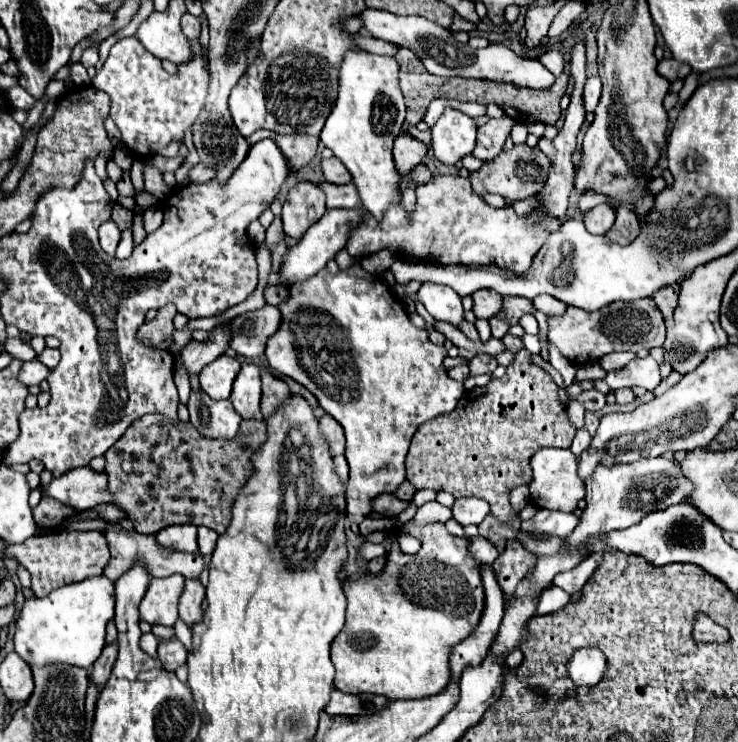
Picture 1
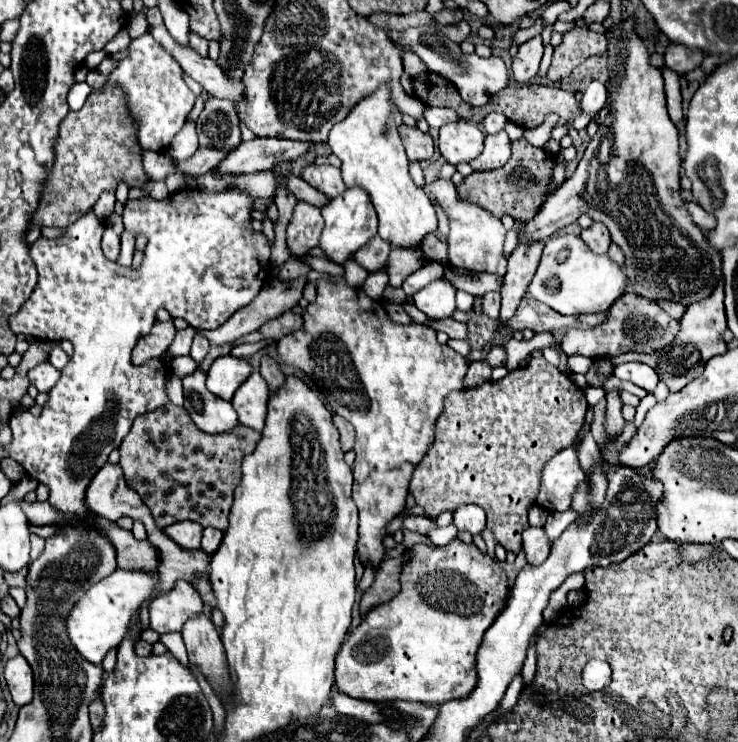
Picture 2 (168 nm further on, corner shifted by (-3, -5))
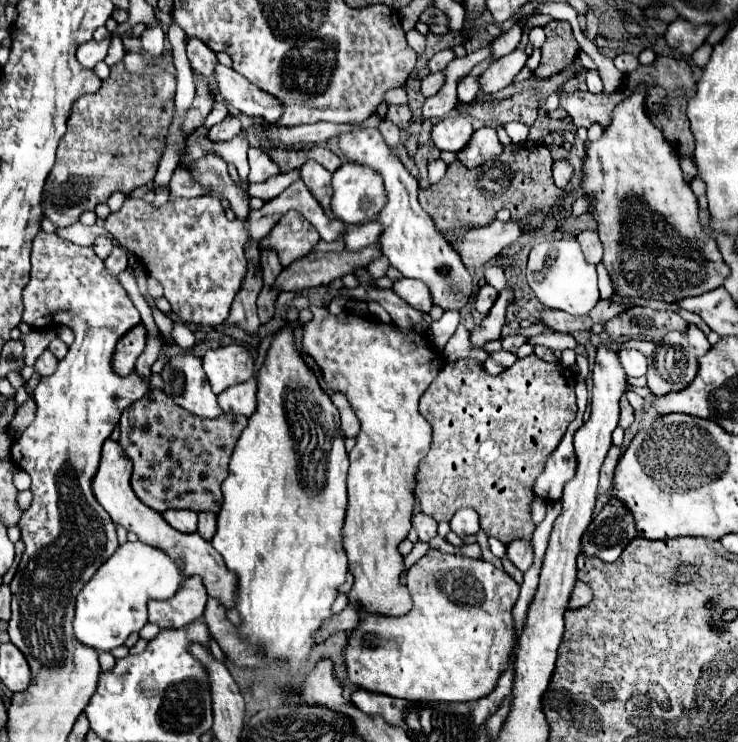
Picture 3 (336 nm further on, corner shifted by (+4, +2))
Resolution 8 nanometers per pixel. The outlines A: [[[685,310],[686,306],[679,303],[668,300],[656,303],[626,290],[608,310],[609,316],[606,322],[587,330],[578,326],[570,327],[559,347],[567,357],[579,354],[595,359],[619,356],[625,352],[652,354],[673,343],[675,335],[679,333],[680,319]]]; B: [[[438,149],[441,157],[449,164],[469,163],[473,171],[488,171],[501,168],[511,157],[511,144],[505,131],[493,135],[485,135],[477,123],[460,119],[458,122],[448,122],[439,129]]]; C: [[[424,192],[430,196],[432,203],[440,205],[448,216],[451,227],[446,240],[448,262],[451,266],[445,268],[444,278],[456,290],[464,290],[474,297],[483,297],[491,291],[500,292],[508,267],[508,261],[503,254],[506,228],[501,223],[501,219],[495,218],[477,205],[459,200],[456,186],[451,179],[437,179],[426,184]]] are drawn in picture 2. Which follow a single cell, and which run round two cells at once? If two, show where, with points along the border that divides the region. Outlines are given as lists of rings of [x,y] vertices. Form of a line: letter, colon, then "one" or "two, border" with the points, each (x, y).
A: two, border (658, 303), (664, 311), (679, 320)
B: two, border (486, 135), (483, 141), (483, 148), (468, 162)
C: two, border (451, 265), (475, 271), (488, 271), (503, 277)

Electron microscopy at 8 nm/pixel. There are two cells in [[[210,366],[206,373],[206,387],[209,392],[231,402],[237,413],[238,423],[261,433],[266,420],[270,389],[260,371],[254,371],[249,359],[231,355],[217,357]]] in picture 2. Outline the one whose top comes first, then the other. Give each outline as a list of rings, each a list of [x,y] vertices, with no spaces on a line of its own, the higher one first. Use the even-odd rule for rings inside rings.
[[[231,355],[217,357],[210,366],[206,373],[206,387],[227,401],[233,399],[237,388],[254,372],[249,359]]]
[[[254,371],[248,380],[237,388],[231,404],[238,416],[238,423],[263,431],[266,420],[270,389],[260,371]]]

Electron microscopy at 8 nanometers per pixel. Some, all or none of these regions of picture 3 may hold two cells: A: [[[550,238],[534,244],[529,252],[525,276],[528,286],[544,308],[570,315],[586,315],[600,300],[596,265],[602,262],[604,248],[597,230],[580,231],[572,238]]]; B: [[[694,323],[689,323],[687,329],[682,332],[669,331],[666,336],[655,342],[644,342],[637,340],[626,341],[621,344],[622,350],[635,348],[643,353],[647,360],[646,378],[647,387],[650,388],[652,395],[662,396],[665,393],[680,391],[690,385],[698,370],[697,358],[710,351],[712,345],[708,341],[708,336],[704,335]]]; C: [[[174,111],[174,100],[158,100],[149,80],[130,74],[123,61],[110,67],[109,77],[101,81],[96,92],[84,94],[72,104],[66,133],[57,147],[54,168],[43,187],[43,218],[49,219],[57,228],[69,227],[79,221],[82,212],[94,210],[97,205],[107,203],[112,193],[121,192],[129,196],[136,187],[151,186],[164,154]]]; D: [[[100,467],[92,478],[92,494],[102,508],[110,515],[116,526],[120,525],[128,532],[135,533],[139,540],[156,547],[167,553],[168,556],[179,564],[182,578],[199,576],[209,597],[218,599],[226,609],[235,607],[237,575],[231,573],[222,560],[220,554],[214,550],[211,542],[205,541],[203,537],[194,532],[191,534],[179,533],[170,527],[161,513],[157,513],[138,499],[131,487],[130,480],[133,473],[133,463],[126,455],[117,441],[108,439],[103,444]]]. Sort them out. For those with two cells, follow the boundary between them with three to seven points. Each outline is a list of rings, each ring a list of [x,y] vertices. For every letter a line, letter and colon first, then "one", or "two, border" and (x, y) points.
A: two, border (574, 237), (580, 246), (583, 256), (590, 263), (596, 264)
B: one
C: one
D: one

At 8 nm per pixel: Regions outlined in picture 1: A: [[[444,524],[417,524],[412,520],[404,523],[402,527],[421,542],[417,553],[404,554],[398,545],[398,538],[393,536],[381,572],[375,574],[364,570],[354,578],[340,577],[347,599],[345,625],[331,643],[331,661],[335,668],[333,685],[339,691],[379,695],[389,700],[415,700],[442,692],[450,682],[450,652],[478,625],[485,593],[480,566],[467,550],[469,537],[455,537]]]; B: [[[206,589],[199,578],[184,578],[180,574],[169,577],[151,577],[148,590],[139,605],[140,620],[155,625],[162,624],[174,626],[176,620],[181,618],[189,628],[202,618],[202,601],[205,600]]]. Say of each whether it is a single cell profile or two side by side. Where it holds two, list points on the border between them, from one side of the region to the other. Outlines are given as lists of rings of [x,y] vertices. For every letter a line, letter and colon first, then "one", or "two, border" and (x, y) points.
A: one
B: two, border (185, 578), (178, 600), (179, 617)

